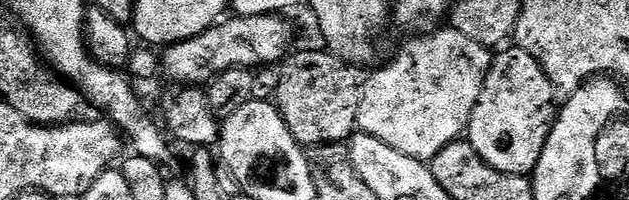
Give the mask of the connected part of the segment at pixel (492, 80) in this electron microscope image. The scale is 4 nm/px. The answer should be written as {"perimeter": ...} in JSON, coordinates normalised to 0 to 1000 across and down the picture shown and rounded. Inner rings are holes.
{"perimeter":[[[822,225],[806,230],[781,290],[769,445],[763,465],[763,505],[757,505],[757,545],[750,545],[744,710],[750,725],[750,745],[757,745],[757,765],[763,765],[768,805],[782,825],[782,845],[803,875],[841,880],[859,805],[859,765],[865,765],[865,725],[871,705],[874,650],[881,635],[884,590],[881,510],[884,510],[881,430],[878,405],[871,405],[852,285],[846,285],[846,265],[833,265],[833,245],[827,245]]]}

